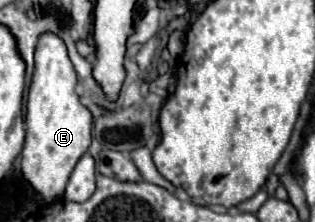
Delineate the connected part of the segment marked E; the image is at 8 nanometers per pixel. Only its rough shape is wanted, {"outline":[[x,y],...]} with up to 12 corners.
{"outline":[[43,34],[29,88],[23,178],[63,198],[91,144],[63,40]]}

